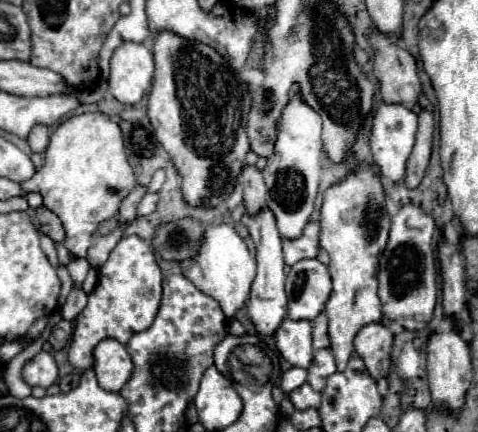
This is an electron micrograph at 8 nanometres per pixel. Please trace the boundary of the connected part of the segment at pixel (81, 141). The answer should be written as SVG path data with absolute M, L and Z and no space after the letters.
M83 113L63 121L51 135L43 167L21 183L23 193L39 193L43 205L53 211L65 229L65 247L85 257L97 225L111 219L119 203L135 187L135 173L127 161L123 135L117 123L103 113Z

